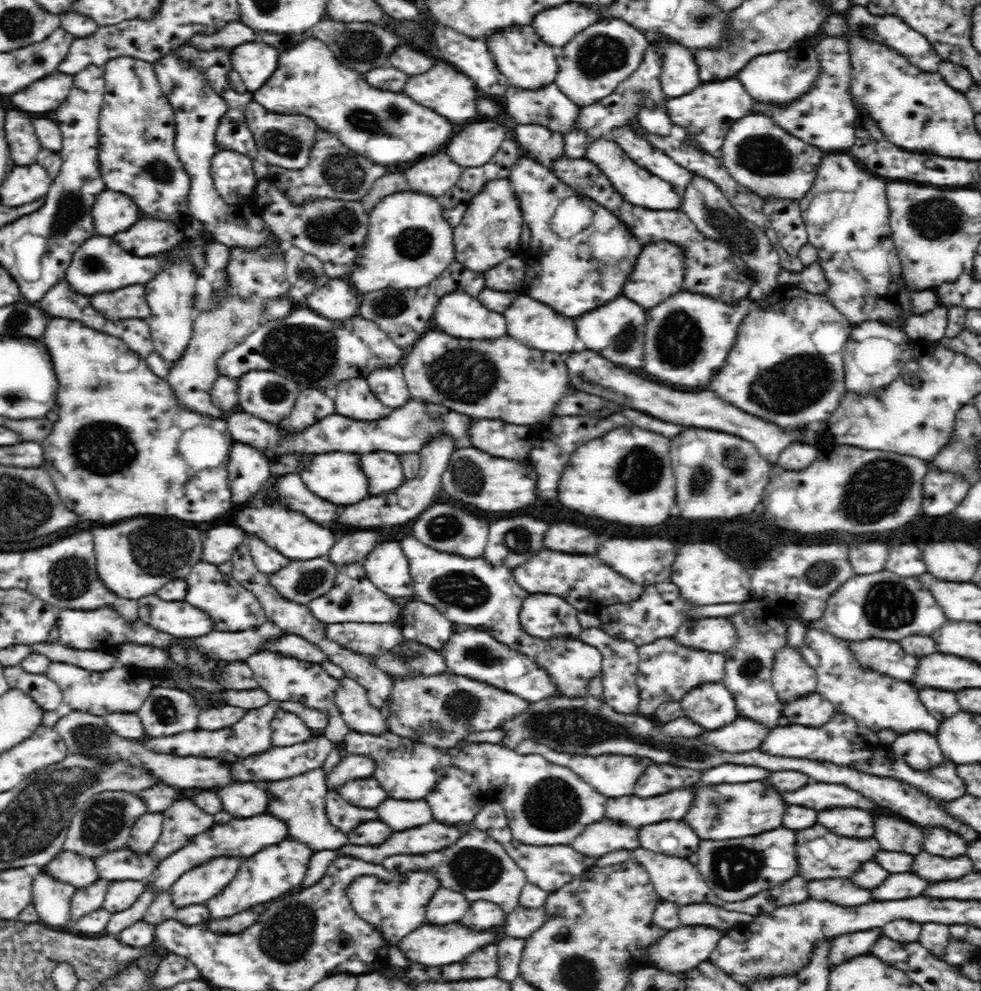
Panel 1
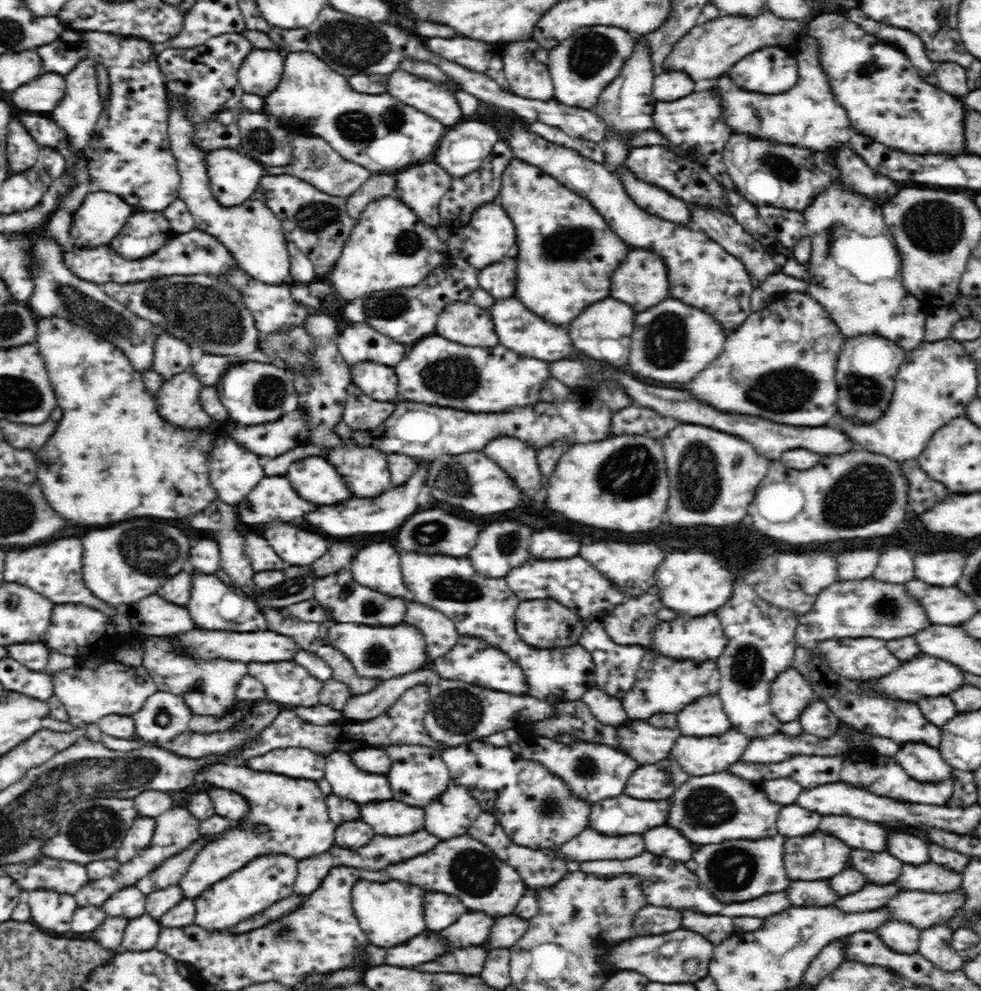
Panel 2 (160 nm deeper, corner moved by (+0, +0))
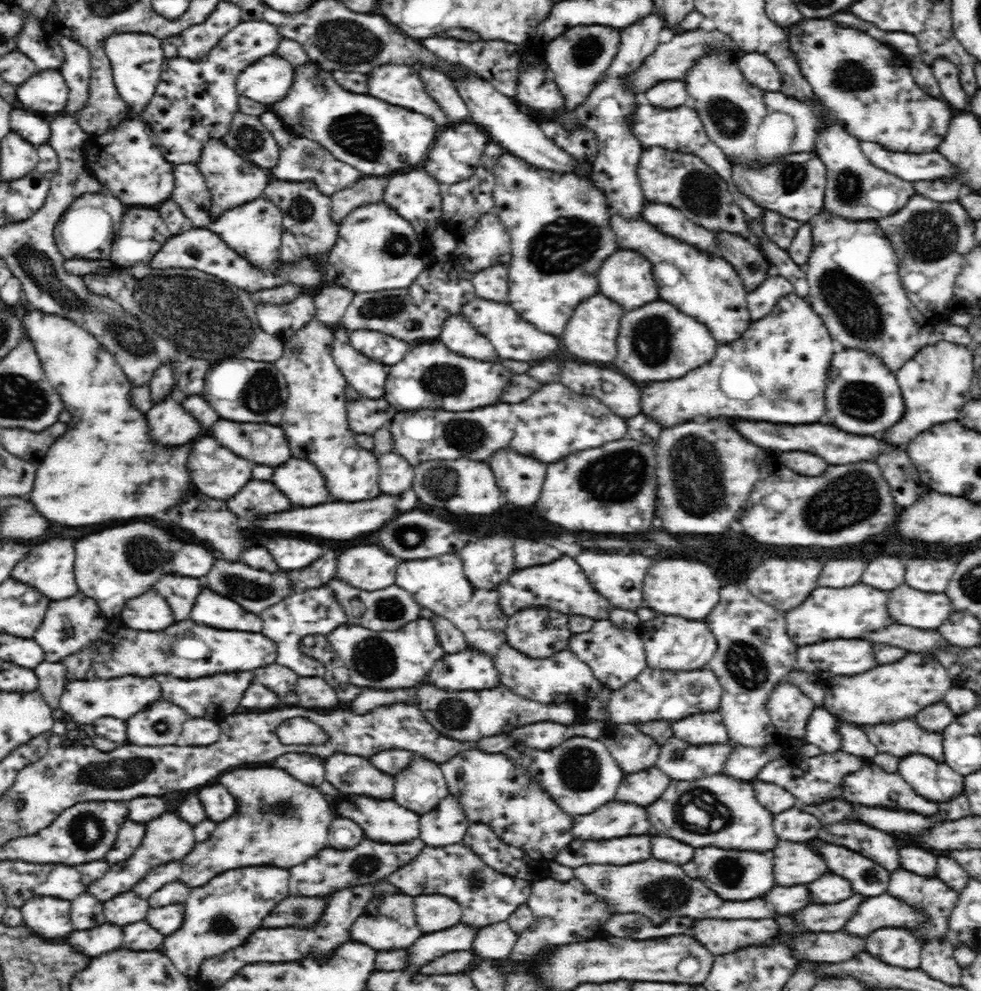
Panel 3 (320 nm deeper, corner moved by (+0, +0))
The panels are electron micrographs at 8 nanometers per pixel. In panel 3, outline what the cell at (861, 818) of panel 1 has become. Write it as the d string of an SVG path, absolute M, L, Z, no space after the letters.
M832 824L822 828L820 836L824 842L832 842L838 846L846 846L880 866L884 866L888 872L894 872L902 868L900 856L898 856L898 846L894 838L882 830L864 826L864 824Z

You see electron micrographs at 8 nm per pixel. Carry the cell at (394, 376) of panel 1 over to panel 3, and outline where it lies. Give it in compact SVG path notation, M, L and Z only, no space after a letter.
M348 330L334 331L332 353L334 363L341 370L347 384L363 397L376 400L383 398L387 367L355 350L349 344Z

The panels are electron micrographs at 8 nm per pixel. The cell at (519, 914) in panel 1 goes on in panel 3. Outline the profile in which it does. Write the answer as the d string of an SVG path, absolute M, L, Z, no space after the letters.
M508 921L498 922L492 926L482 928L472 944L474 954L480 958L508 958L514 945L516 944L519 934L514 932Z

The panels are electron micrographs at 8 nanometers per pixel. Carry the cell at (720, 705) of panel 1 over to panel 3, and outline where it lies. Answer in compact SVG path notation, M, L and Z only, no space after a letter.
M703 711L671 724L673 737L693 746L731 746L719 711Z

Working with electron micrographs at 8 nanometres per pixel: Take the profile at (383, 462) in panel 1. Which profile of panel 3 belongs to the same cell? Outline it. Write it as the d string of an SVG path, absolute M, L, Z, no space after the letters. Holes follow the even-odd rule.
M314 319L300 330L286 334L284 339L283 355L275 362L275 365L286 379L289 396L286 400L287 409L282 414L282 420L278 426L284 431L284 437L286 437L288 447L292 450L292 456L310 458L308 462L314 462L318 470L326 474L326 482L330 482L330 494L334 494L334 498L346 500L346 502L376 498L380 494L378 482L376 482L380 476L380 466L373 452L358 448L355 442L355 432L349 427L345 399L347 382L341 370L334 363L333 354L330 353L334 344L334 330L328 329L319 320ZM346 448L354 448L358 452L356 466L350 466L352 470L348 470L348 466L340 460Z

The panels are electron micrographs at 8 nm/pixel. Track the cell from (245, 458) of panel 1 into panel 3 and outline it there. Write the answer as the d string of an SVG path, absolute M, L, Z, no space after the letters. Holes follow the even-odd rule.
M202 437L196 442L192 442L189 458L186 458L186 466L189 467L190 481L196 482L198 490L203 494L208 494L212 498L220 498L220 500L228 500L232 494L236 494L240 488L246 486L246 482L252 478L252 462L238 458L236 454L232 454L228 448L218 444L214 437ZM194 456L194 460L192 460ZM194 462L194 468L192 468ZM194 472L194 476L192 476Z

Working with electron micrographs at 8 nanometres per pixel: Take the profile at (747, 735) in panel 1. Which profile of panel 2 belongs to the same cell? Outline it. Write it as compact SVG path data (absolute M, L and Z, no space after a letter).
M735 730L722 735L702 738L680 735L669 751L670 758L678 762L691 777L727 772L740 760L740 754L749 746L750 738Z

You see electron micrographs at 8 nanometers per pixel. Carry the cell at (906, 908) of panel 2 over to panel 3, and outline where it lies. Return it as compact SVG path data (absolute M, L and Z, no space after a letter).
M888 895L865 898L858 904L856 912L846 920L840 931L852 937L866 938L881 928L912 928L926 920L926 917L910 905Z

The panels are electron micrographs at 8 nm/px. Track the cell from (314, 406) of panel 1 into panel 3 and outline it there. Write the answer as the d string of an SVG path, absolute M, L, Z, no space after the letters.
M218 419L211 426L211 436L220 445L230 448L236 456L264 464L278 466L290 460L290 447L284 431L278 425L234 422Z

